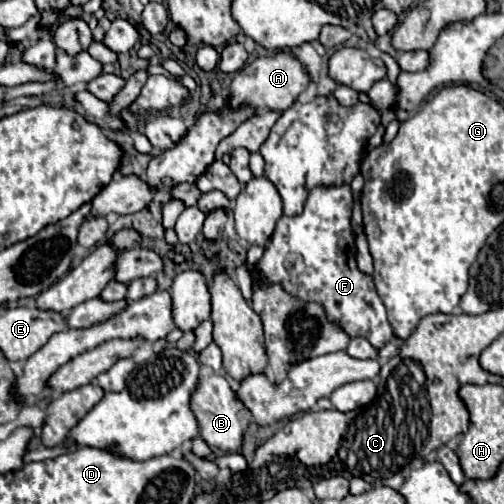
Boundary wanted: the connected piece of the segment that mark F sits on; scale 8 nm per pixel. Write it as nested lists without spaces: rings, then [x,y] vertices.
[[[350,184],[314,186],[302,214],[282,216],[278,220],[262,260],[254,266],[254,286],[280,284],[294,298],[320,304],[326,310],[326,318],[340,324],[350,338],[362,336],[380,350],[396,336],[386,318],[386,306],[376,292],[374,278],[358,270],[356,234],[350,222],[352,206],[354,198]]]

